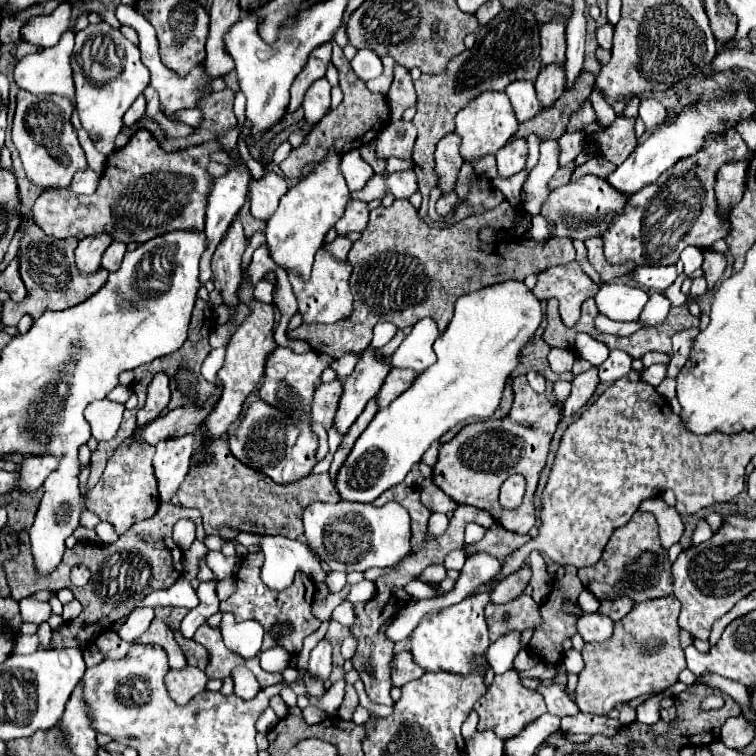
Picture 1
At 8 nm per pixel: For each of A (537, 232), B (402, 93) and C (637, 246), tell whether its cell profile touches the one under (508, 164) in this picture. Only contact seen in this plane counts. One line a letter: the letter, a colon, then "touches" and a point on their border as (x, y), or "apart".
A: apart
B: apart
C: apart

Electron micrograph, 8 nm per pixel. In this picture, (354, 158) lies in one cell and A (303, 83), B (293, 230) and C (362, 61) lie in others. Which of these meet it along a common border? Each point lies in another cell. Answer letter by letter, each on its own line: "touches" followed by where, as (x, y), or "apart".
A: apart
B: touches (343, 174)
C: apart

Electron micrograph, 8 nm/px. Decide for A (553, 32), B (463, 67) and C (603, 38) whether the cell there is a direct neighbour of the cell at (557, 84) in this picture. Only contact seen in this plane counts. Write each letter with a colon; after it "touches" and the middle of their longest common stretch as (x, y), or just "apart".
A: touches (552, 64)
B: touches (537, 74)
C: apart

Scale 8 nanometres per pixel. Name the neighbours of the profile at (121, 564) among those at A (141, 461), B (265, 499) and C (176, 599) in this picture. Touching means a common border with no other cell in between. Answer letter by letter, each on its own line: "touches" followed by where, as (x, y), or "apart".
A: touches (142, 519)
B: touches (200, 513)
C: touches (157, 590)

